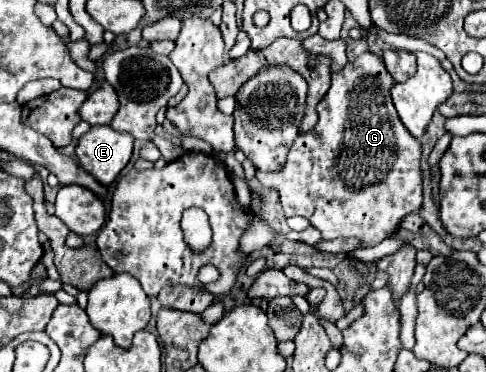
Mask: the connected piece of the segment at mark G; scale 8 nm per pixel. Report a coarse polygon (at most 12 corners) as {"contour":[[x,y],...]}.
{"contour":[[366,51],[276,173],[322,239],[388,239],[422,207],[422,145]]}

